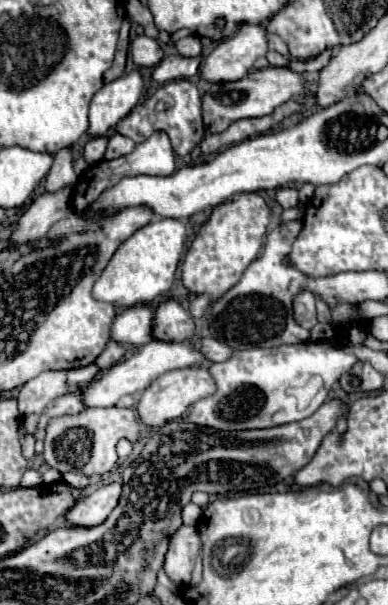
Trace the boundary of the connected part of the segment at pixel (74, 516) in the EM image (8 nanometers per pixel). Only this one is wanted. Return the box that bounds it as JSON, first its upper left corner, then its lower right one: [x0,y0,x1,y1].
[65,482,121,528]

